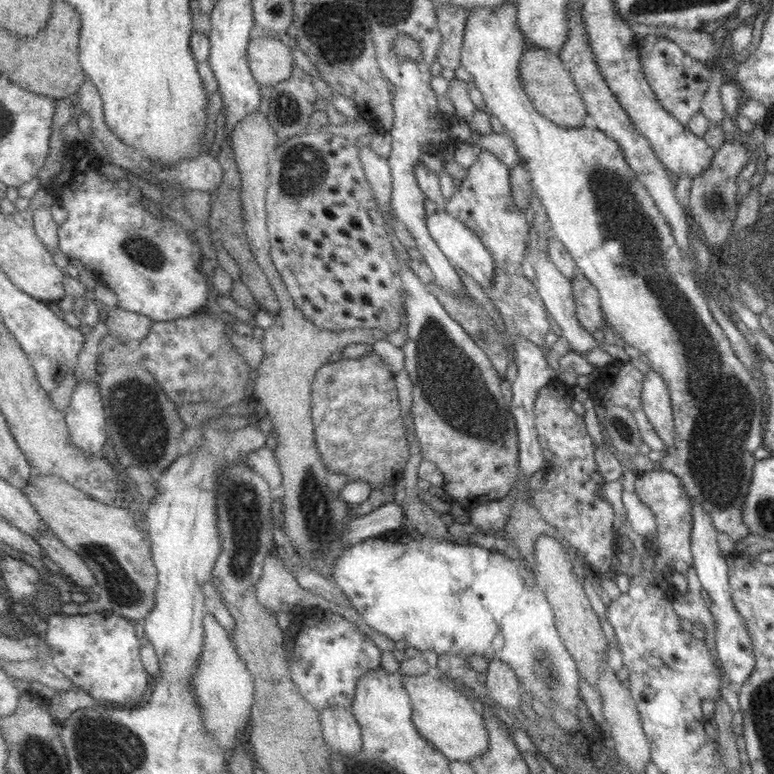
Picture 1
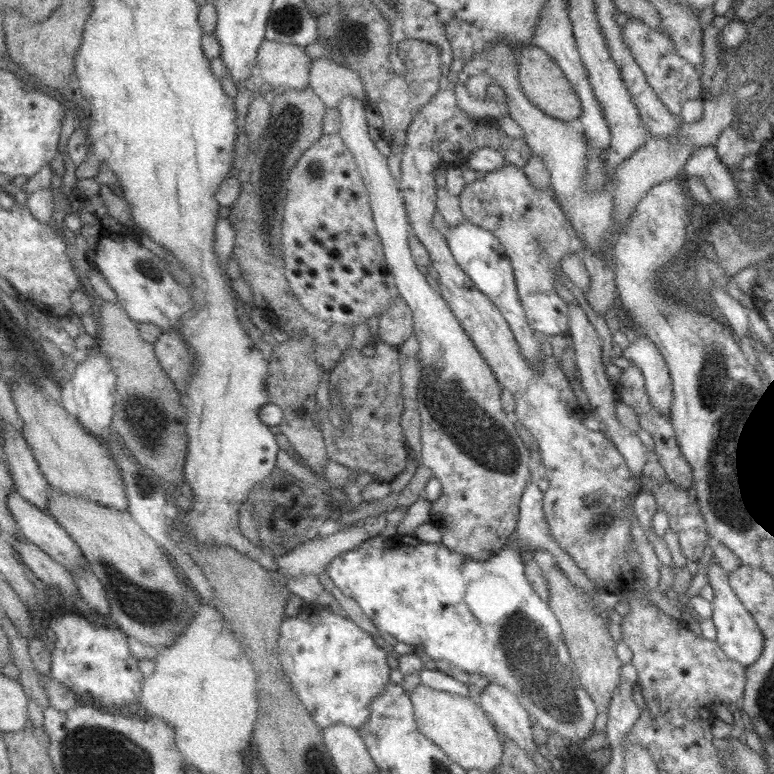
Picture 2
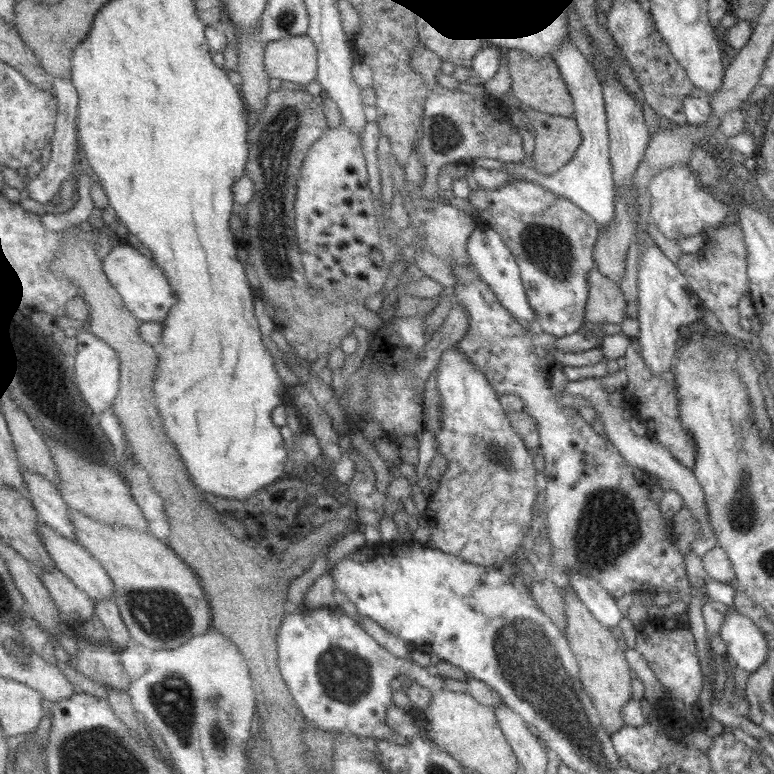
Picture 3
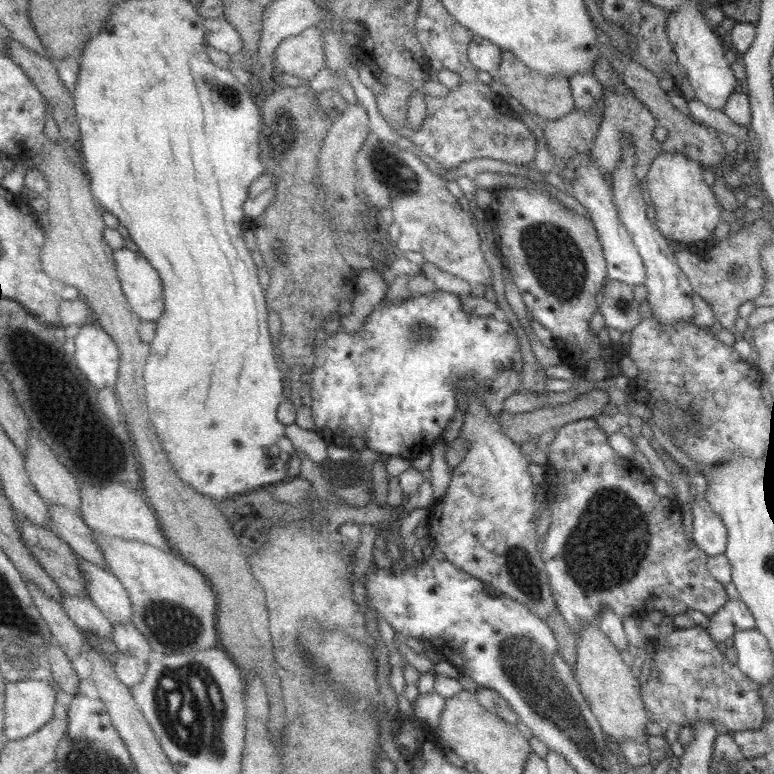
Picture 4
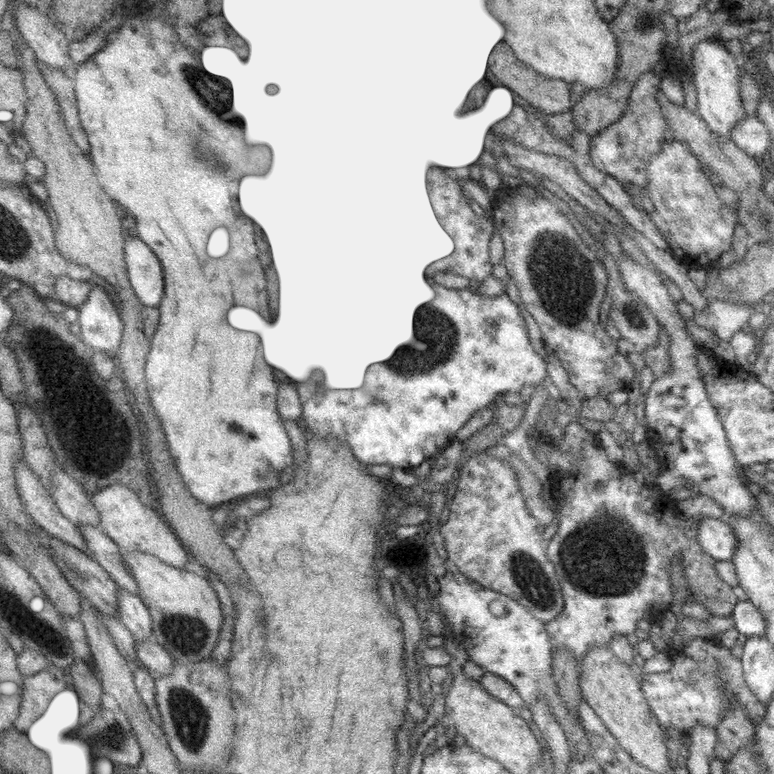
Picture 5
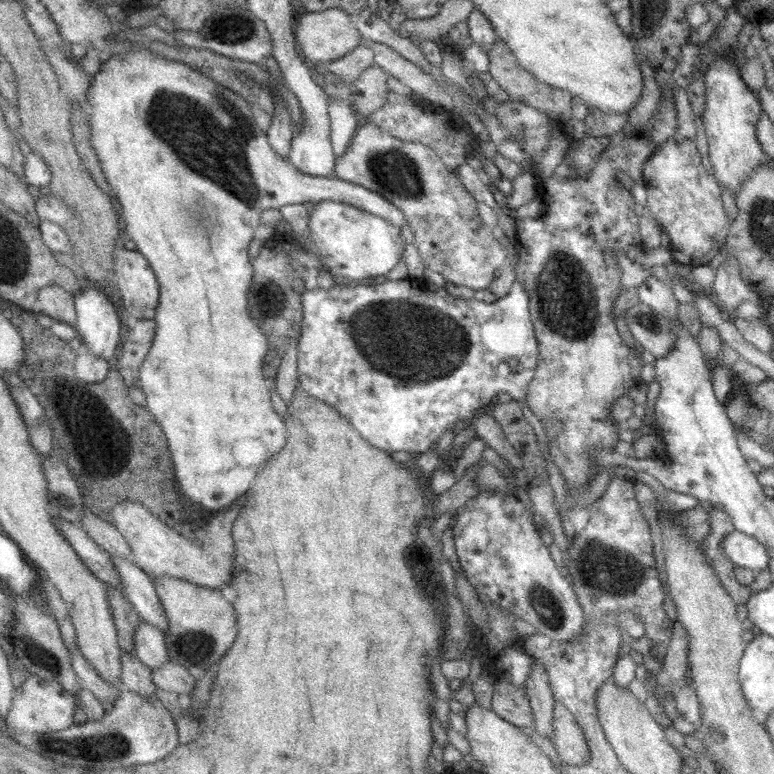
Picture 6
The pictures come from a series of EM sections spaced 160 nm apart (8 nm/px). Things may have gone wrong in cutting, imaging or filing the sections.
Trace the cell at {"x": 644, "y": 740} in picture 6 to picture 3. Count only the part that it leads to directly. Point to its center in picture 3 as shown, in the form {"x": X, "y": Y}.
{"x": 603, "y": 672}

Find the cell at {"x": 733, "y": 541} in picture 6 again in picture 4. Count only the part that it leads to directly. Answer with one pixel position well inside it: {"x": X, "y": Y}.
{"x": 709, "y": 534}

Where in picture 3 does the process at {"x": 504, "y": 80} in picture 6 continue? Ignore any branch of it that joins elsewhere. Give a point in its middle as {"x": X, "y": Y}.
{"x": 537, "y": 83}

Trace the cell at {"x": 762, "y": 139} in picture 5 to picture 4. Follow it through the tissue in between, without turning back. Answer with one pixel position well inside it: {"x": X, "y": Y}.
{"x": 711, "y": 118}

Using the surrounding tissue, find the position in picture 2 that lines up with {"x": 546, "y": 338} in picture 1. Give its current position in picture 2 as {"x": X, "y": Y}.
{"x": 548, "y": 339}

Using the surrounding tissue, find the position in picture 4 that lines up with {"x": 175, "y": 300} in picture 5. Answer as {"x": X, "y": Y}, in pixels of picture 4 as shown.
{"x": 170, "y": 310}

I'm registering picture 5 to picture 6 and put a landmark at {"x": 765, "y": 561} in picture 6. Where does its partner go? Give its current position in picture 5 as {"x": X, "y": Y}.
{"x": 761, "y": 561}

